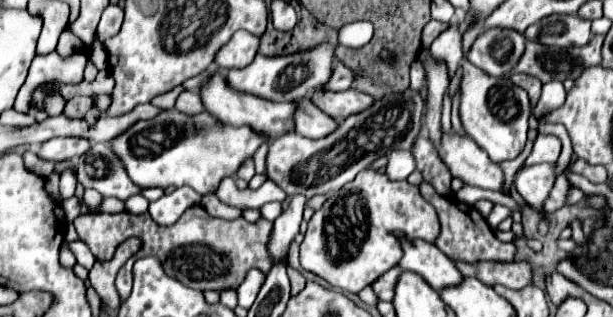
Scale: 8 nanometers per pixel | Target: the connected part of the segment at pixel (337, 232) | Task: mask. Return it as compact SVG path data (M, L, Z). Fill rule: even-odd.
M365 169L345 187L341 187L341 191L331 195L319 211L313 213L305 239L301 243L301 267L323 277L333 287L359 293L363 287L377 281L385 271L393 269L403 257L401 237L397 237L395 233L401 233L403 239L425 239L429 243L435 243L439 231L441 223L437 219L437 213L423 199L417 185L411 185L407 181L391 181L381 171Z

